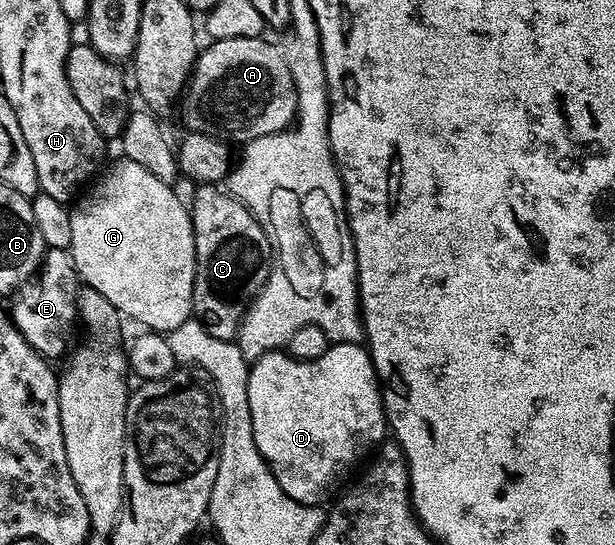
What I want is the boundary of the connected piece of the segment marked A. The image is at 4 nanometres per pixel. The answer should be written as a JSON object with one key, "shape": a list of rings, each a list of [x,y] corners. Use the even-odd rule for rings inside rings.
{"shape":[[[234,37],[209,42],[208,48],[196,56],[192,75],[178,103],[178,112],[184,118],[188,131],[201,131],[216,139],[231,140],[243,145],[258,137],[266,137],[275,131],[284,131],[292,126],[296,118],[296,90],[294,77],[290,77],[290,65],[279,46],[267,43],[267,38],[251,39]]]}

